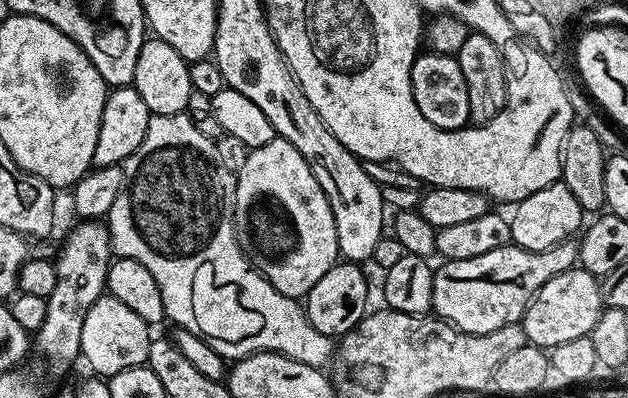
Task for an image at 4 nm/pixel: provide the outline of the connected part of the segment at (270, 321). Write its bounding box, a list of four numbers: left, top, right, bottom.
[106,112,334,367]

